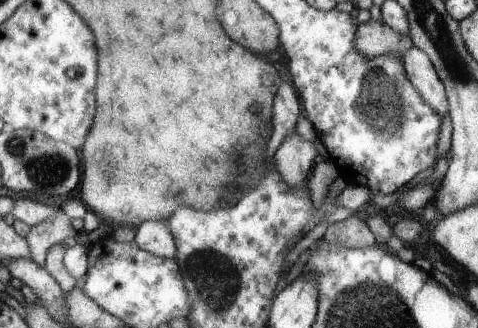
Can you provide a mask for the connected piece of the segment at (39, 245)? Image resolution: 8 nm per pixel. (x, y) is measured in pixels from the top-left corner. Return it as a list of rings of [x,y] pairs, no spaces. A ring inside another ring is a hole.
[[[60,209],[56,216],[31,226],[26,236],[28,246],[31,246],[30,258],[43,266],[46,254],[54,244],[63,244],[66,238],[77,235],[78,231],[72,226],[71,218]]]

